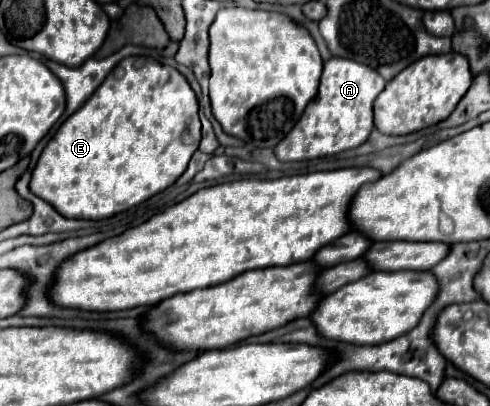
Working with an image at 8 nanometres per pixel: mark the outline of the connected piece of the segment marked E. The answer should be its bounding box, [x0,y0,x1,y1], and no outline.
[29,57,201,219]

